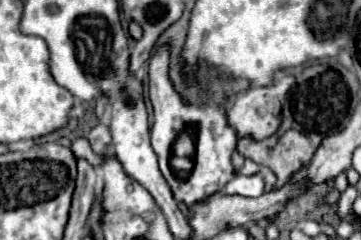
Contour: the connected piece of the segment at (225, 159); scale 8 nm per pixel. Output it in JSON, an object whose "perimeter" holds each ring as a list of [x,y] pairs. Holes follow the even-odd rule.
{"perimeter":[[[160,45],[152,59],[150,59],[150,101],[154,107],[154,125],[152,125],[152,147],[158,155],[160,171],[166,177],[168,185],[172,187],[172,193],[176,199],[180,199],[186,205],[192,205],[196,201],[202,201],[210,197],[216,191],[222,191],[224,185],[234,177],[234,167],[232,167],[232,151],[236,149],[238,133],[234,127],[226,123],[226,107],[214,107],[214,105],[190,105],[182,101],[180,93],[172,87],[172,81],[168,77],[168,65],[170,65],[170,45]],[[188,131],[194,139],[196,153],[194,153],[194,167],[188,173],[188,177],[176,177],[170,169],[170,155],[172,155],[172,143],[176,137]]]}

